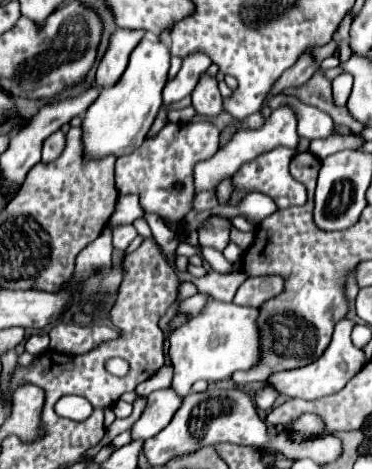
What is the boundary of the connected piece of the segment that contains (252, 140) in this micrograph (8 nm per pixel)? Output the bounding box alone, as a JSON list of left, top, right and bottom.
[195,107,299,191]

